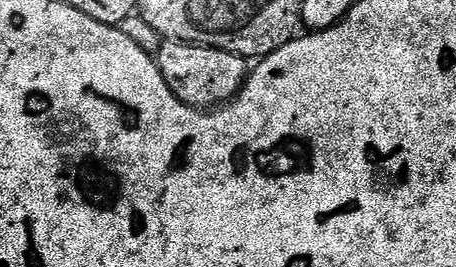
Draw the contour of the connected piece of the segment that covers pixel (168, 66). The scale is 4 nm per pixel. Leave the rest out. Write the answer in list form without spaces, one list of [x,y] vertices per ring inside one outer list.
[[[179,40],[160,43],[157,63],[169,90],[175,97],[194,108],[204,110],[233,100],[247,78],[249,64],[246,59],[232,52],[205,48],[202,44],[183,44]]]

